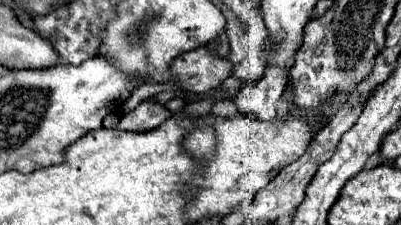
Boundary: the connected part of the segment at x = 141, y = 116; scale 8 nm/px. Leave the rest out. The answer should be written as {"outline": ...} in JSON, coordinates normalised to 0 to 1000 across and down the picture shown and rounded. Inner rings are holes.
{"outline":[[[359,444],[329,498],[309,507],[299,524],[294,560],[284,560],[284,569],[314,578],[314,587],[369,587],[369,578],[394,569],[424,516],[429,516],[429,498],[419,498],[404,462],[379,453],[379,444]]]}

